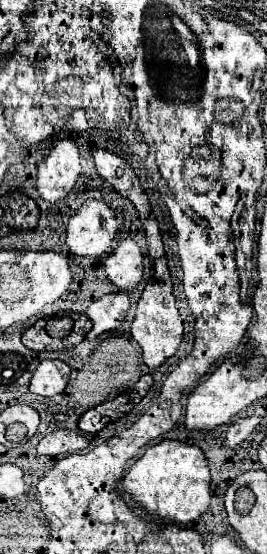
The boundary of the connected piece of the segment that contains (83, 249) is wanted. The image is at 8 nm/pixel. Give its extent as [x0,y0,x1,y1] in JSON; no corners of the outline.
[67,200,117,256]

